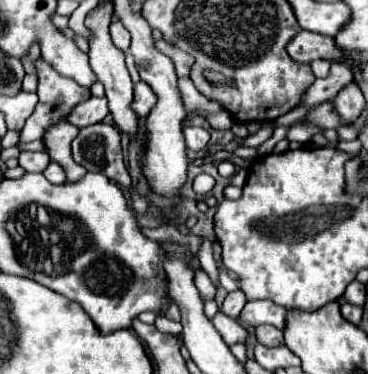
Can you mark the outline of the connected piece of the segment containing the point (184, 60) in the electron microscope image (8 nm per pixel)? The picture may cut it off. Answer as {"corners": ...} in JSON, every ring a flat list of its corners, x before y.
{"corners":[[156,41,156,47,158,47,158,51,162,51,164,55,168,55,174,61,178,77,190,77,190,69,194,65,194,57,190,53,182,51,180,47,176,47,174,43,168,43,168,41]]}

